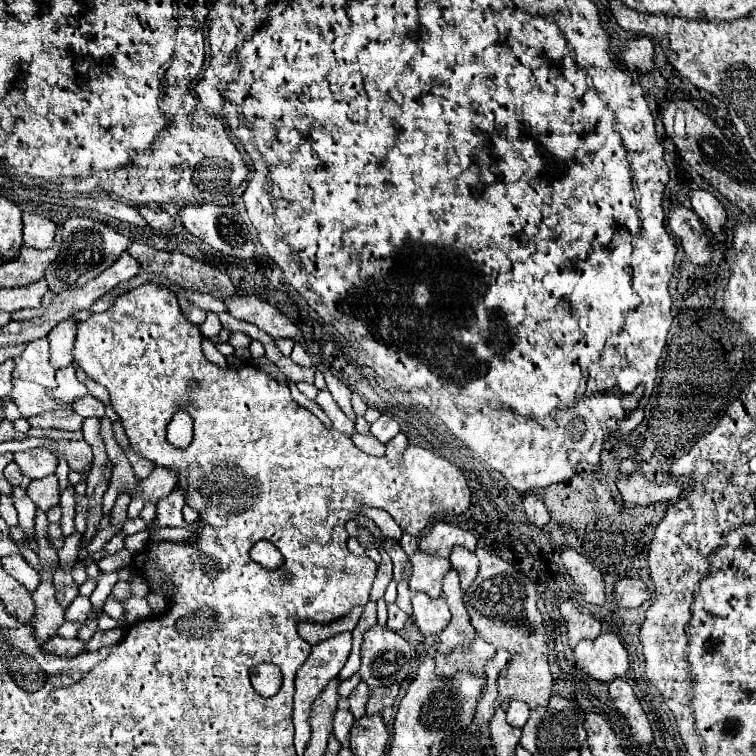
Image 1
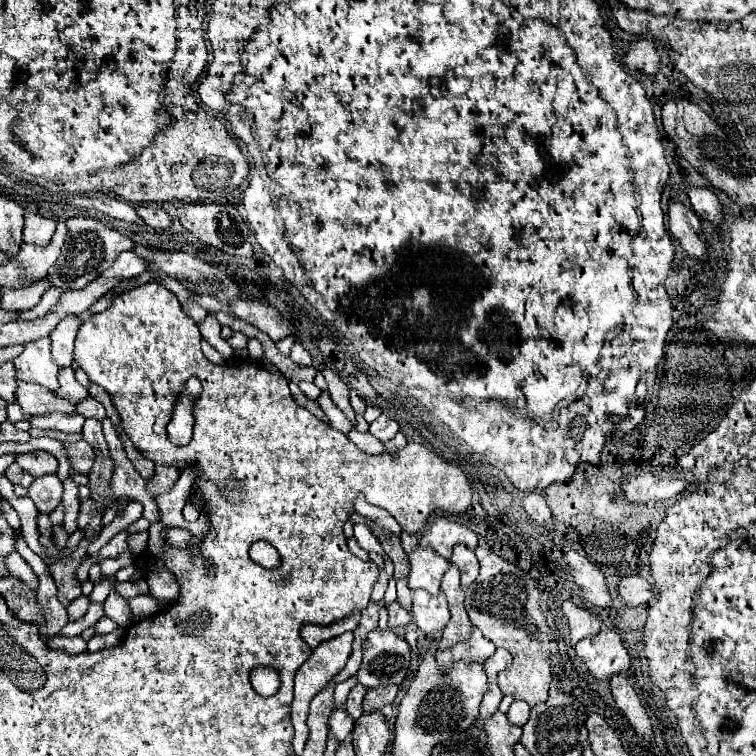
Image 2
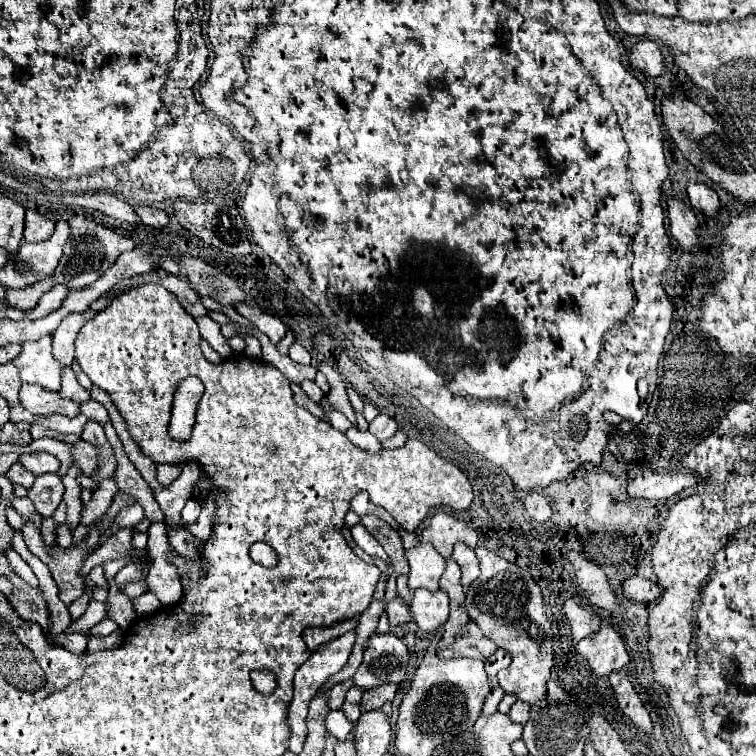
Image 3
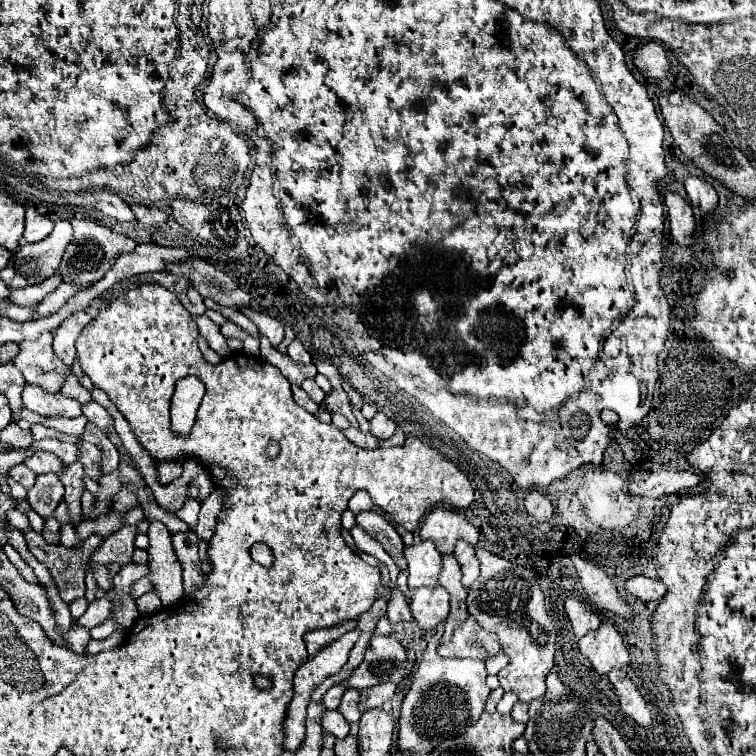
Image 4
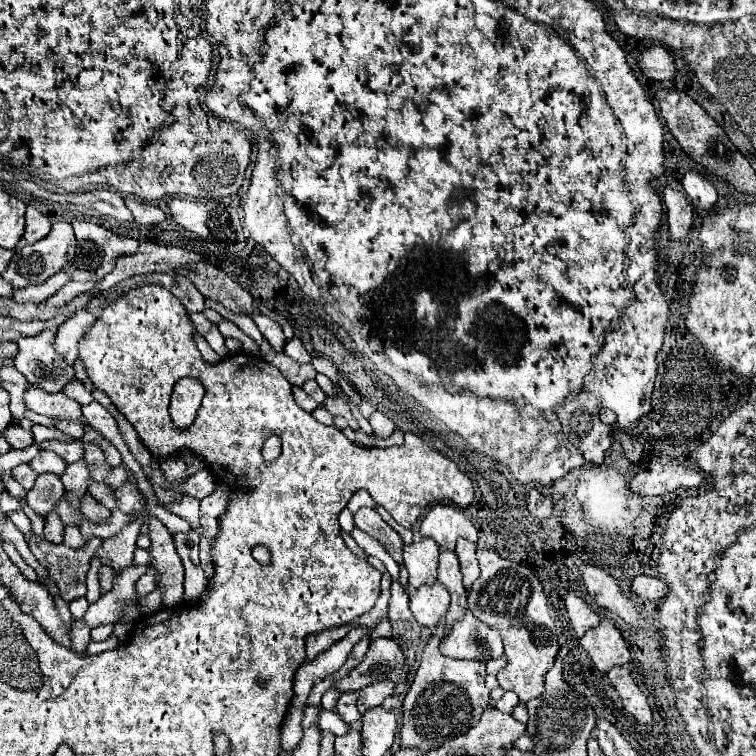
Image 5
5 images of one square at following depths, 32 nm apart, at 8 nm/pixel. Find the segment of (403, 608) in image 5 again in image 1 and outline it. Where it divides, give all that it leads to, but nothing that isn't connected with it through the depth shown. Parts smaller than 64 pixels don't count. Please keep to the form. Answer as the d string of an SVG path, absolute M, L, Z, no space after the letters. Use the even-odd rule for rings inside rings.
M388 604L388 622L386 622L386 626L390 630L402 630L406 620L408 620L408 616L396 604Z

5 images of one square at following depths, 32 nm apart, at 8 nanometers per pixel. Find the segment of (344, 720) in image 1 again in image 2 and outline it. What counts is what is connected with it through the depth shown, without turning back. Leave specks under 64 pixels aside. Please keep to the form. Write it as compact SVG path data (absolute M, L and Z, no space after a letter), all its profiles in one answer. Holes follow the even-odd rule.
M338 708L338 710L332 712L332 716L330 716L330 732L336 736L338 742L348 740L352 728L354 728L354 720L348 716L346 710Z

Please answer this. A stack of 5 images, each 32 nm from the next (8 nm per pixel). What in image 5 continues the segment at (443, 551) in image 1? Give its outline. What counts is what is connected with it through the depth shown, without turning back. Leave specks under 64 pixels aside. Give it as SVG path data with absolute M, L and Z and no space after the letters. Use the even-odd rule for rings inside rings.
M442 504L430 508L426 518L422 520L420 534L436 540L438 548L444 550L454 550L458 538L466 538L468 542L478 540L478 530L466 518L466 514L460 508Z

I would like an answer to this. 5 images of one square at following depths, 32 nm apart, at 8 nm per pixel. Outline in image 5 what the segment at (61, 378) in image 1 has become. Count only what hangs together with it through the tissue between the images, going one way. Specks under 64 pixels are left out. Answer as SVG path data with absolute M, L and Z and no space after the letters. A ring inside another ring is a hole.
M78 380L68 382L68 386L64 386L64 394L66 394L68 398L74 398L76 402L80 402L82 406L86 406L86 404L92 402L92 394L90 394L90 392L82 386L82 382L78 382Z

